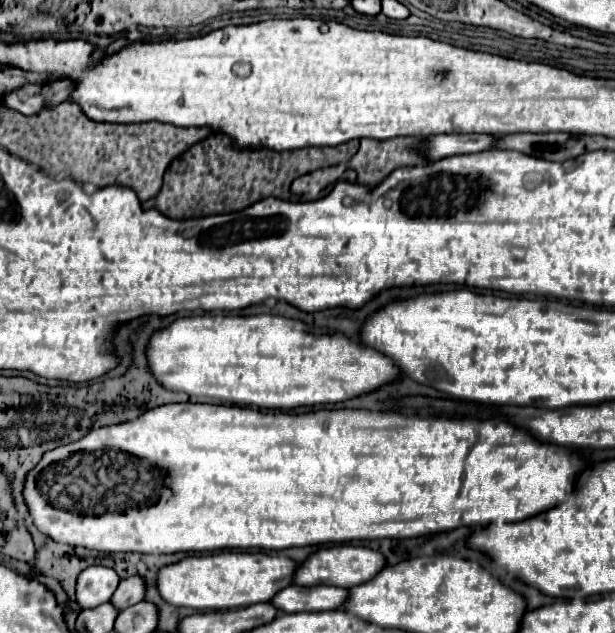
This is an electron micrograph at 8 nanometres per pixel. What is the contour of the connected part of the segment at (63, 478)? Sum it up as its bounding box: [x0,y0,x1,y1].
[23,404,585,554]

